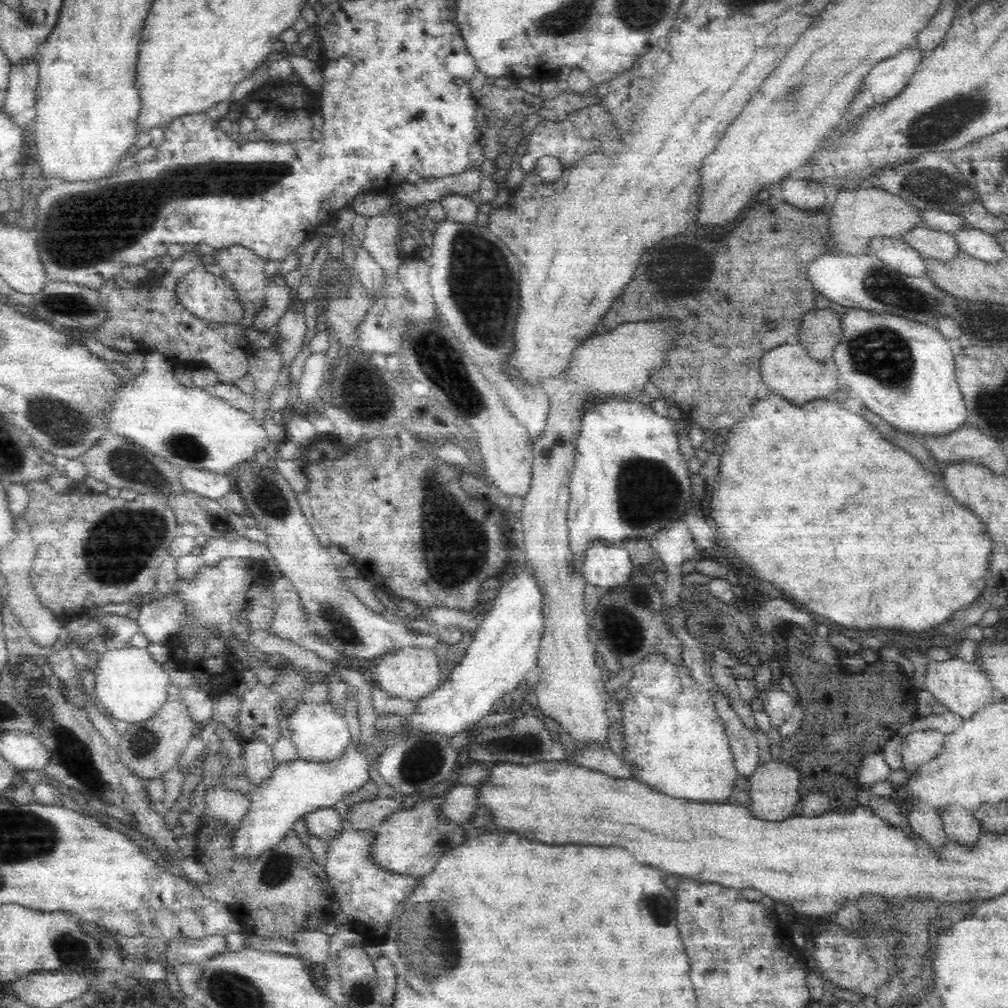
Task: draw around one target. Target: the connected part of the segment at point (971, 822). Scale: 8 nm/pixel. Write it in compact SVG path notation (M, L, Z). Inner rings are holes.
M948 809L942 816L944 829L951 844L971 851L976 848L979 836L982 836L983 832L980 830L978 821L972 816L971 813L967 813L964 810Z

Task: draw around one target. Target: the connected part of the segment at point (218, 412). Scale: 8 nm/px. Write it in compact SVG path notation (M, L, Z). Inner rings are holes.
M145 346L146 368L144 374L135 376L134 386L128 386L120 395L119 405L110 413L111 428L120 435L133 438L140 446L163 456L166 460L182 468L208 470L216 474L235 478L246 466L256 462L265 462L268 450L277 444L277 452L288 442L286 425L282 428L271 427L269 421L260 420L254 412L242 410L230 404L225 398L212 396L199 387L186 388L180 386L176 379L166 371L169 360L162 351L155 346Z

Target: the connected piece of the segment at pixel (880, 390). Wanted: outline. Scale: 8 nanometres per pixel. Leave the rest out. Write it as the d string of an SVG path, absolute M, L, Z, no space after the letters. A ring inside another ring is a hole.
M852 308L845 312L843 321L846 327L843 342L834 349L832 357L836 361L843 383L851 394L862 398L866 410L880 416L894 430L920 440L928 437L949 437L953 432L970 424L971 414L956 377L954 347L935 326L888 313Z

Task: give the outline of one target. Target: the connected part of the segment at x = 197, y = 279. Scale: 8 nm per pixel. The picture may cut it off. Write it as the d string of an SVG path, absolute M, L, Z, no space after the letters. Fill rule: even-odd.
M199 271L189 272L175 281L174 296L184 311L199 321L219 326L239 325L247 315L247 300L232 275L216 276Z

